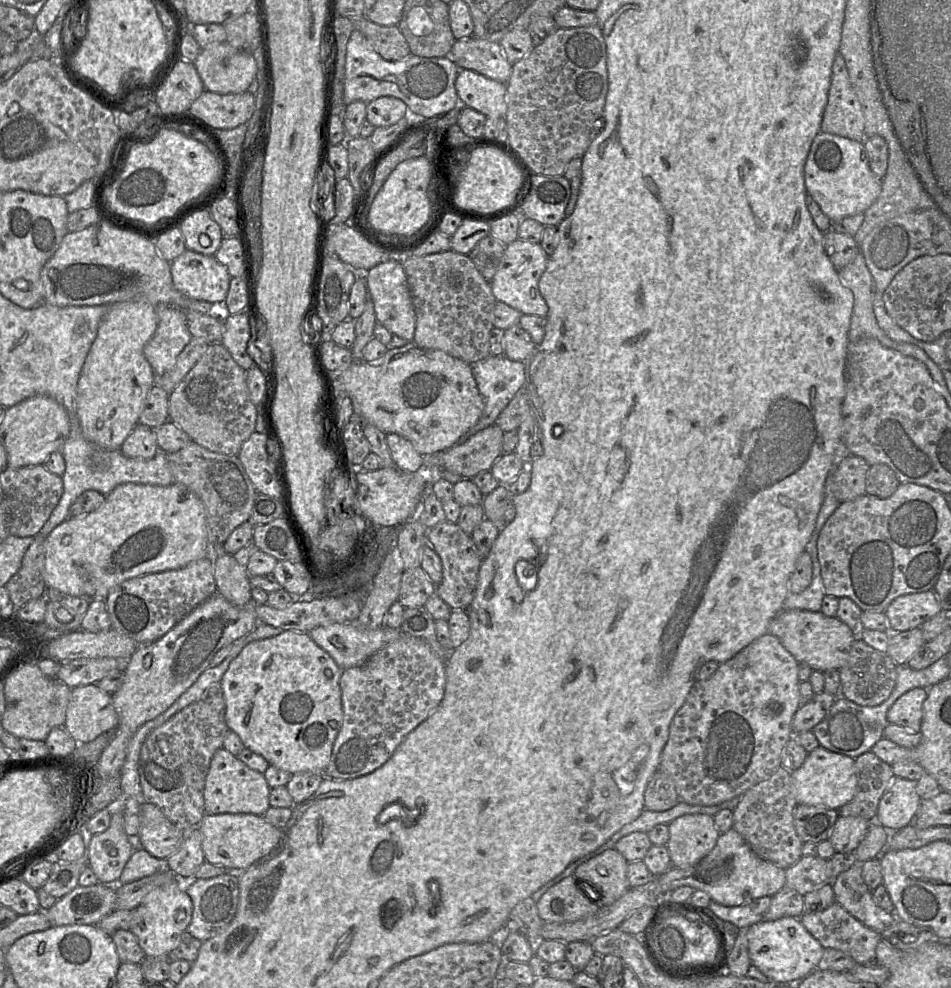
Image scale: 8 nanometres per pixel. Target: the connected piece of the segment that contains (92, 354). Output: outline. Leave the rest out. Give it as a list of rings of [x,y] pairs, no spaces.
[[[146,300],[109,305],[84,362],[78,383],[76,407],[84,438],[105,449],[120,450],[139,424],[139,417],[156,375],[144,355],[144,347],[158,325],[156,306]]]

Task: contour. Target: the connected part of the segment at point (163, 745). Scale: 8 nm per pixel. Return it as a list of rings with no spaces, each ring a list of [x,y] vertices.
[[[199,700],[177,712],[163,725],[154,729],[141,747],[138,771],[145,802],[156,805],[181,830],[198,827],[206,814],[204,805],[206,776],[215,752],[223,747],[228,730],[224,712],[218,712],[203,700]]]

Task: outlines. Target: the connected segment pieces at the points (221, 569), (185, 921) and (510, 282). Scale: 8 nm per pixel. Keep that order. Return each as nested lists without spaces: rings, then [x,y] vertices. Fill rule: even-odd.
[[[231,554],[219,556],[214,562],[217,593],[236,607],[252,601],[250,577],[246,566],[240,565]]]
[[[177,879],[177,882],[170,882],[154,888],[145,896],[143,901],[133,909],[133,918],[129,930],[137,937],[139,945],[146,957],[167,956],[169,952],[180,944],[182,934],[187,930],[191,922],[193,912],[192,900],[185,891],[188,881],[190,880]]]
[[[516,239],[506,245],[497,271],[490,281],[492,293],[497,301],[504,302],[522,314],[546,317],[548,305],[539,290],[539,279],[546,269],[548,256],[539,243]]]

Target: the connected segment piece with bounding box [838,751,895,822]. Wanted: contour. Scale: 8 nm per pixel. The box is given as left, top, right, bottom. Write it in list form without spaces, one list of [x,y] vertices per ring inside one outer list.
[[[871,751],[857,757],[855,762],[857,789],[852,800],[838,810],[838,815],[875,822],[880,799],[895,778],[894,773],[889,764]]]

